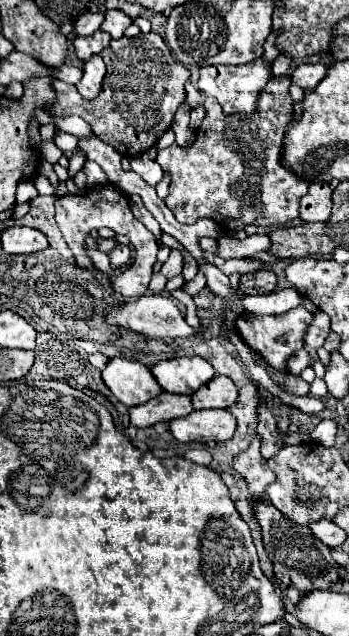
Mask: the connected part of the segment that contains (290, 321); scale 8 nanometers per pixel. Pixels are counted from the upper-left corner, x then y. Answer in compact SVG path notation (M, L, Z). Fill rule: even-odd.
M297 307L293 311L287 311L285 315L251 315L251 313L241 313L235 321L235 329L239 337L243 339L245 345L249 345L255 353L259 353L273 369L277 371L287 371L287 359L303 347L303 335L311 323L313 315L305 307Z

